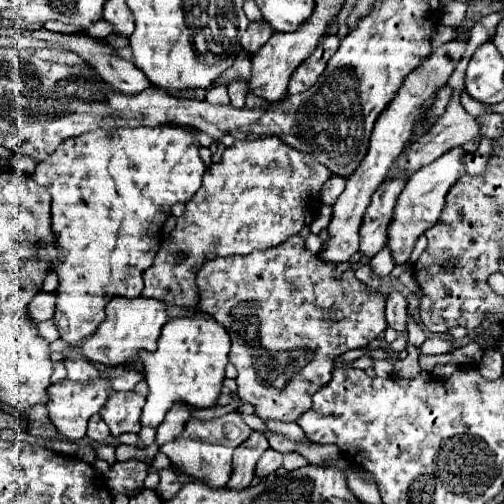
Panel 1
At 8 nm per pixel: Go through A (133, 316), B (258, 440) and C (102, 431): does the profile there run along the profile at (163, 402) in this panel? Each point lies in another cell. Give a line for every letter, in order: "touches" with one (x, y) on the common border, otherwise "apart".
A: touches (156, 342)
B: apart
C: apart

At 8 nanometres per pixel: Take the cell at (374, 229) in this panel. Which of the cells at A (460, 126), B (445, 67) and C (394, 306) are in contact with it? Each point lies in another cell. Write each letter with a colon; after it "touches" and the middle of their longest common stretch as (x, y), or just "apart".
A: touches (396, 178)
B: touches (363, 214)
C: apart

